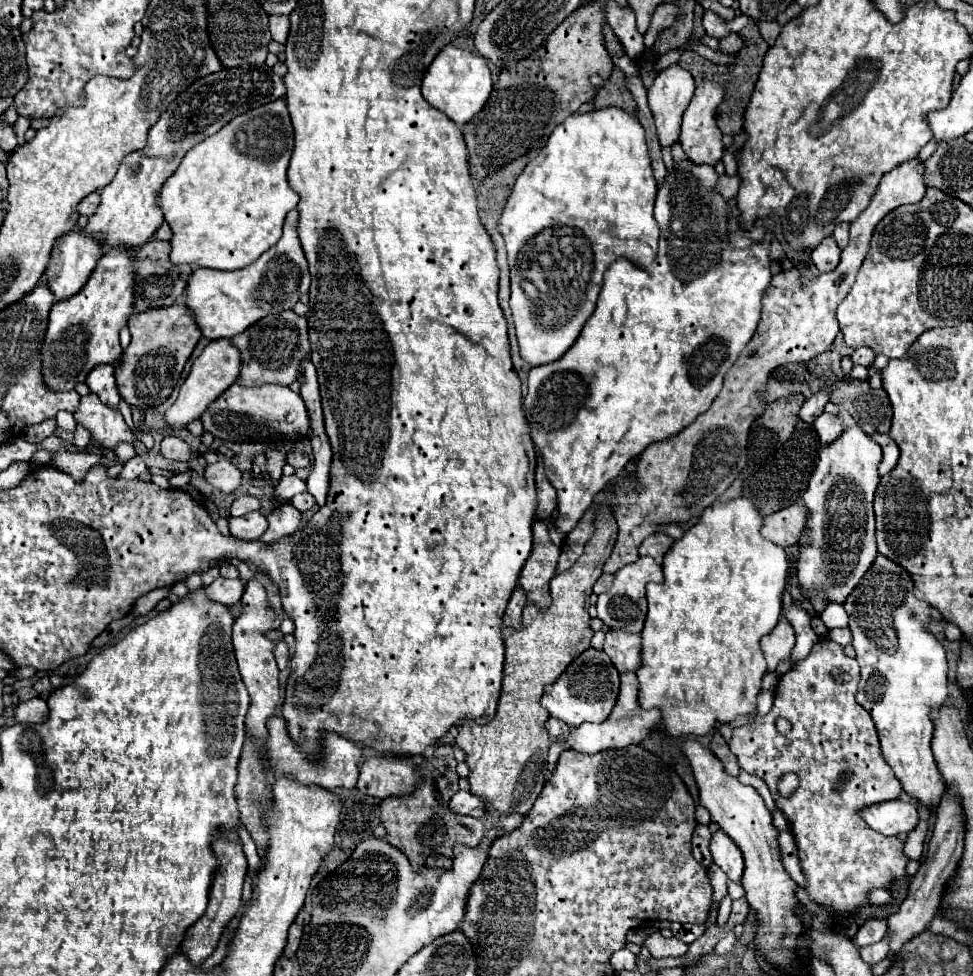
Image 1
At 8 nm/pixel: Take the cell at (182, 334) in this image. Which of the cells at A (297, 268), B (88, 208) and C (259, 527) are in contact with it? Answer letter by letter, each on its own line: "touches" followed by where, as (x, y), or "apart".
A: touches (193, 316)
B: apart
C: apart

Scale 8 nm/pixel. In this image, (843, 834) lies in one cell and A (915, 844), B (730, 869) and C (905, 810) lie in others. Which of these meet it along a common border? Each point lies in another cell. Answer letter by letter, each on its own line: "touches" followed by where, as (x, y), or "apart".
A: touches (905, 854)
B: apart
C: touches (868, 824)

